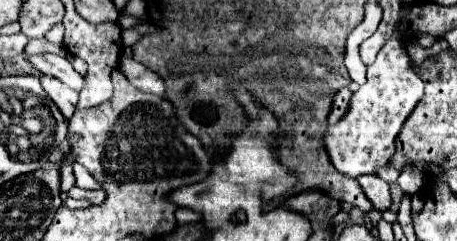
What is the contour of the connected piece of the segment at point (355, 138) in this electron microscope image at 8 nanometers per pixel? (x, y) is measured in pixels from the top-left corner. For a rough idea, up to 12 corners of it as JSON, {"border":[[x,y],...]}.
{"border":[[386,43],[324,137],[352,179],[390,167],[422,95],[406,47]]}

